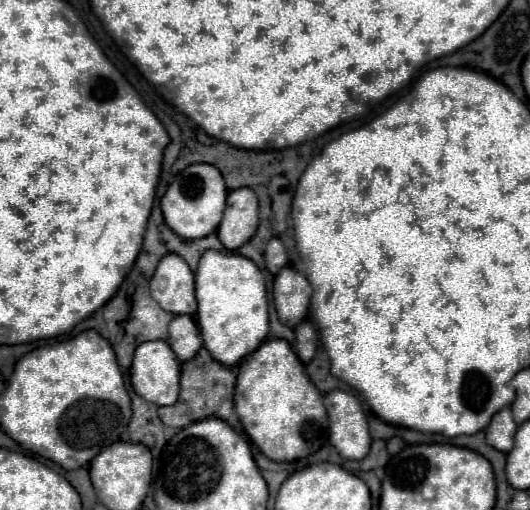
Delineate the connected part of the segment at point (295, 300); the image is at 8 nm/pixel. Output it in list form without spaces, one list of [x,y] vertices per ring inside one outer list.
[[[283,267],[273,285],[273,299],[281,323],[285,323],[287,327],[297,327],[307,315],[311,293],[313,289],[303,275],[299,275],[291,267]]]

